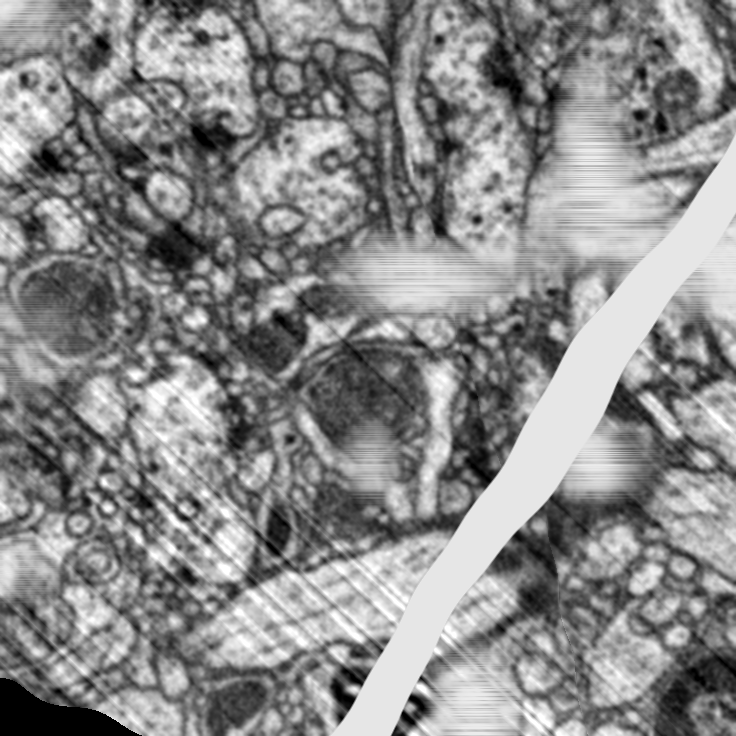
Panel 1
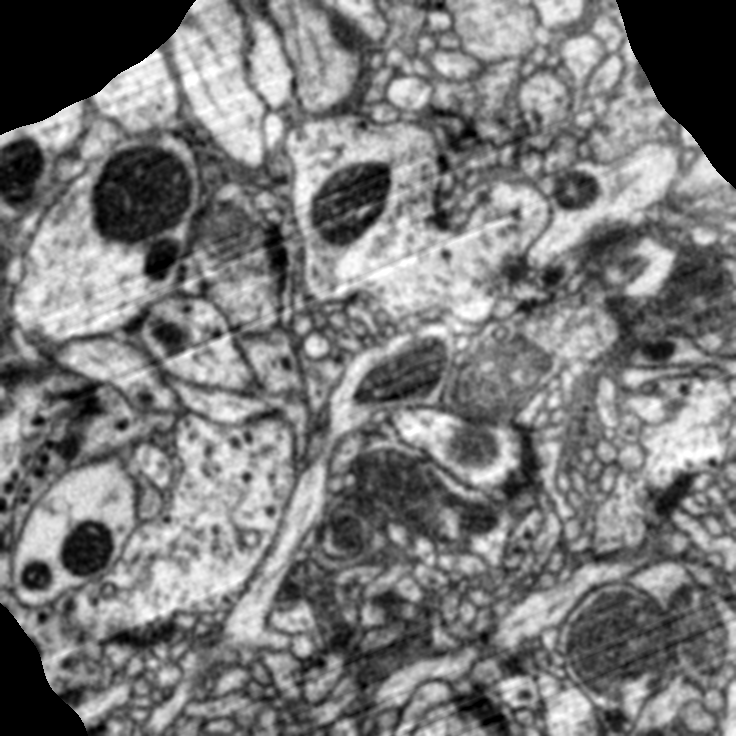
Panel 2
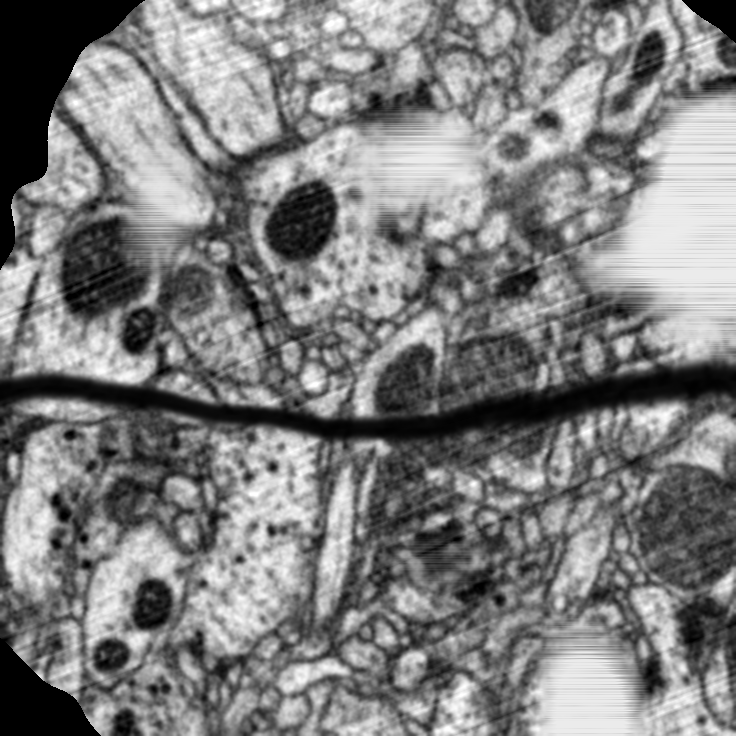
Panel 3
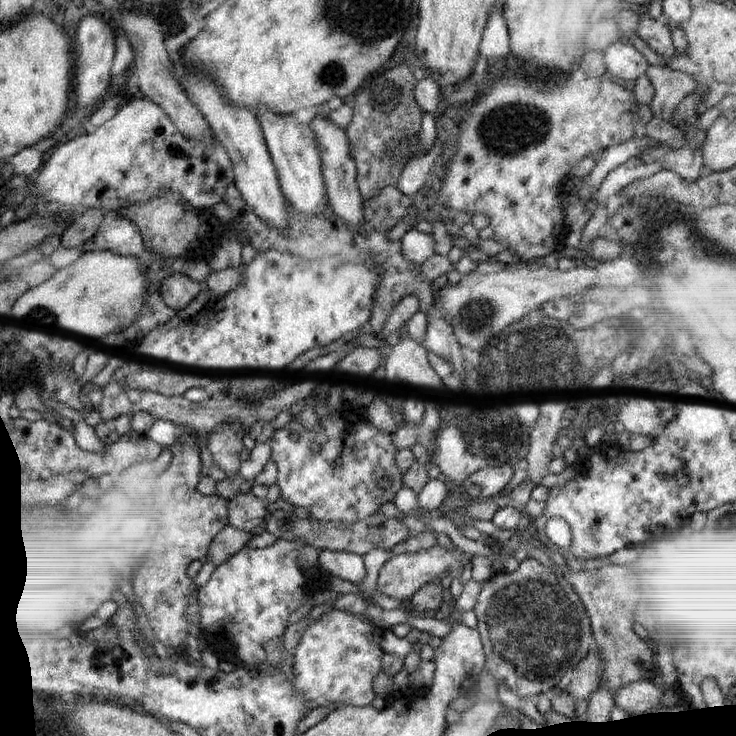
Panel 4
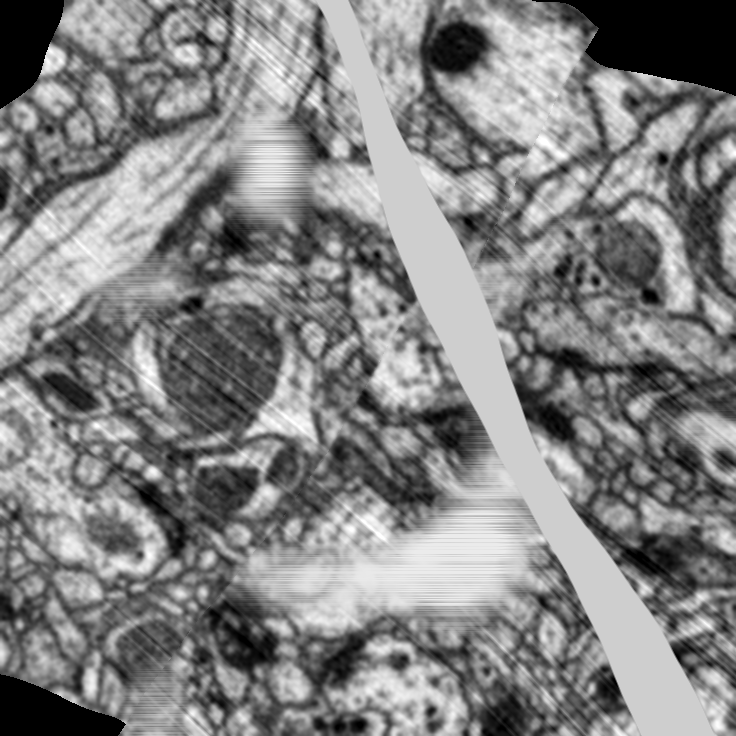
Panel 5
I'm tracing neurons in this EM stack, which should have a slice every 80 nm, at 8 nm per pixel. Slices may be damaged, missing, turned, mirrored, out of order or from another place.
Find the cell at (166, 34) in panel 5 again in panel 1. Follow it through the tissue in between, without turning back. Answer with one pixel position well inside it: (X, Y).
(661, 607)

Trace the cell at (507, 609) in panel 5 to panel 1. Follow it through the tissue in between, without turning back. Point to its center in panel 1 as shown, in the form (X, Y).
(355, 12)

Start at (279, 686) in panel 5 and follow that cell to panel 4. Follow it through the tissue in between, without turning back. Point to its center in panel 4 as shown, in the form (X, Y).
(402, 577)

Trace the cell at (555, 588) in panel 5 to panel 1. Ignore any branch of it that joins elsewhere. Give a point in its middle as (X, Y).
(292, 25)

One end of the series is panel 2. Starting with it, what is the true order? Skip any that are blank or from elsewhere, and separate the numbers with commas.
2, 3, 4, 1, 5

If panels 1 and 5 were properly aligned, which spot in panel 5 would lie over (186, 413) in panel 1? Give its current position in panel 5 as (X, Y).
(114, 524)

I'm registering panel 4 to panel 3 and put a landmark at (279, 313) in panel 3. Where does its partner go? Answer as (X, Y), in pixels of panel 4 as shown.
(430, 181)

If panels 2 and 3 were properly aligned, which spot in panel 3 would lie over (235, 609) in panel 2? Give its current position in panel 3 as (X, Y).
(312, 619)

